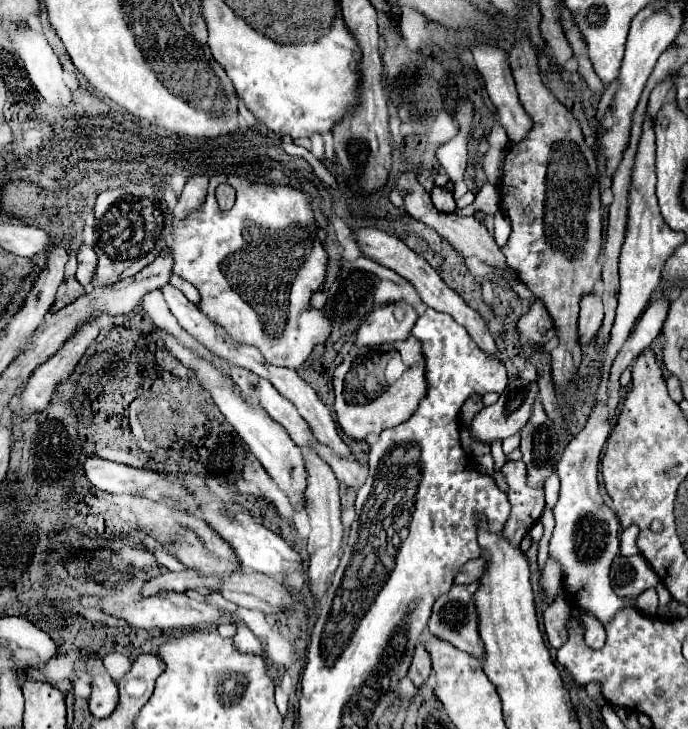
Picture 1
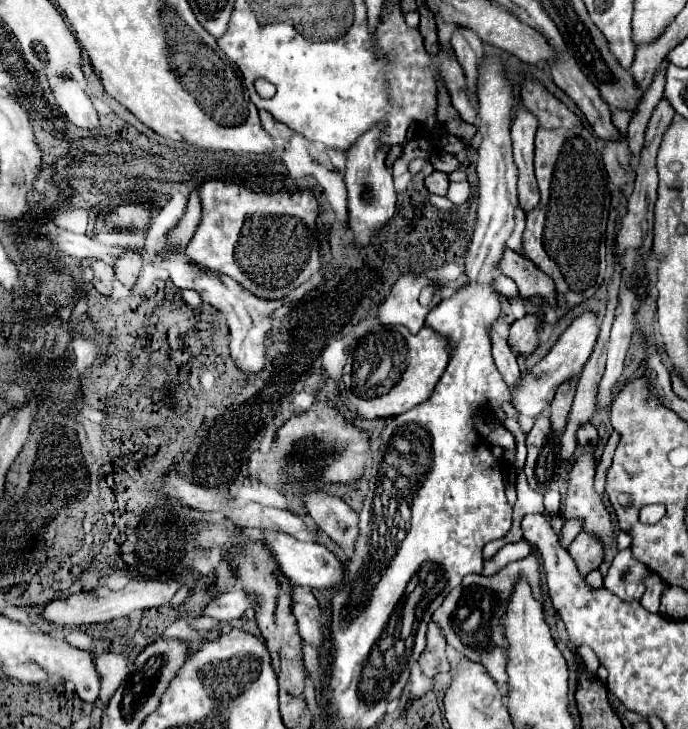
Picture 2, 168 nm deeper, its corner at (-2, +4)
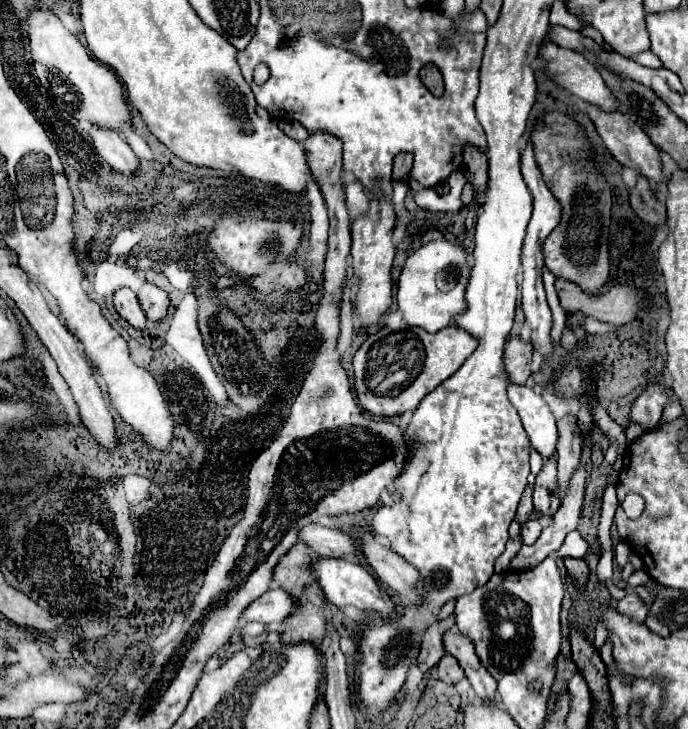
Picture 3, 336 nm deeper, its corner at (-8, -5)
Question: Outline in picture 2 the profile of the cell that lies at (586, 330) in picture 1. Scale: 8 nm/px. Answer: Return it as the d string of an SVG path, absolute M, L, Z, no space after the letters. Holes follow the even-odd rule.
M583 313L579 315L569 327L567 331L559 337L559 341L553 345L553 349L527 373L521 377L521 383L517 385L517 389L513 389L513 405L521 415L529 415L529 417L537 417L541 411L545 411L559 385L569 383L575 377L581 377L581 371L593 351L593 345L597 341L599 335L599 317L593 313Z

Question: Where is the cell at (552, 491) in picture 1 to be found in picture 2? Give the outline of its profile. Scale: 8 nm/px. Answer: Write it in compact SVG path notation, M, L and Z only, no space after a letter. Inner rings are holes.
M547 491L547 493L545 493L545 507L547 507L547 511L549 511L551 515L557 515L559 505L561 505L561 495L559 495L559 491Z

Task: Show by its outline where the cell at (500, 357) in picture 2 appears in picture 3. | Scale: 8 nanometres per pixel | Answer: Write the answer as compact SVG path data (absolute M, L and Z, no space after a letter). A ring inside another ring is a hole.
M509 382L509 386L507 386L507 396L515 404L515 408L523 420L531 446L543 458L553 456L555 442L557 442L557 426L555 426L555 418L553 418L549 406L545 404L545 400L541 396L537 396L537 392L533 388L519 386L513 382Z

